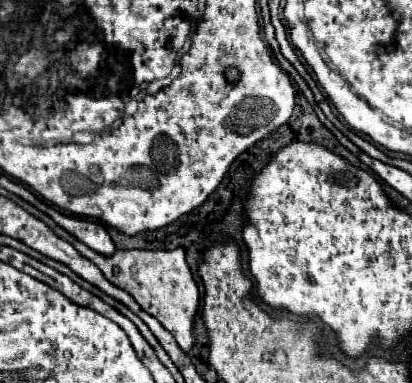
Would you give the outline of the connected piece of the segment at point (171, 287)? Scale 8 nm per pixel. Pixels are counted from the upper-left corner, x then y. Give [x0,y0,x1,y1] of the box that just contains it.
[108,249,200,351]

